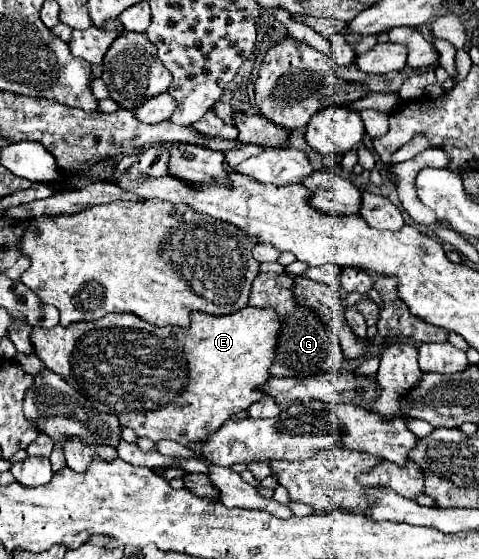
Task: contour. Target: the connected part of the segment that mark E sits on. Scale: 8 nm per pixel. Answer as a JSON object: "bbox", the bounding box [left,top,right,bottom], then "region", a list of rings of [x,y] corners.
{"bbox":[31,307,279,445],"region":[[[245,307],[243,311],[223,317],[193,313],[189,329],[157,327],[131,313],[111,313],[99,321],[81,321],[69,327],[37,327],[31,331],[31,343],[35,355],[49,371],[61,375],[99,411],[117,415],[123,427],[129,427],[139,437],[149,437],[151,441],[169,439],[185,445],[207,439],[207,435],[215,433],[235,413],[245,411],[249,405],[265,397],[259,387],[269,379],[279,329],[279,315],[275,315],[273,309],[257,307]]]}

